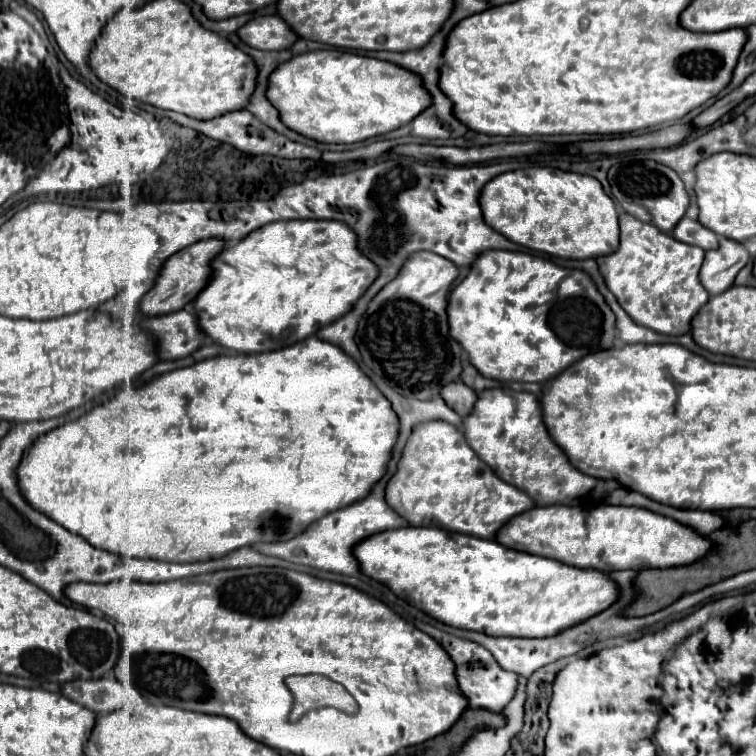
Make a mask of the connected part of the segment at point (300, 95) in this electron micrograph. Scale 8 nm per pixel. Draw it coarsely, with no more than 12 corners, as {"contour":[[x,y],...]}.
{"contour":[[339,49],[291,57],[267,99],[291,131],[357,143],[429,105],[411,71]]}

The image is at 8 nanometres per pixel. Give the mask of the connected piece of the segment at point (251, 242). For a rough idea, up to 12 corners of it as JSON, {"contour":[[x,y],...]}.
{"contour":[[339,221],[225,247],[193,305],[239,353],[315,335],[377,267]]}

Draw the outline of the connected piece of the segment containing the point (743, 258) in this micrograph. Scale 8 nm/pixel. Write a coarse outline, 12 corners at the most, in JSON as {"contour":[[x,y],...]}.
{"contour":[[719,237],[699,279],[715,297],[751,255],[739,241]]}

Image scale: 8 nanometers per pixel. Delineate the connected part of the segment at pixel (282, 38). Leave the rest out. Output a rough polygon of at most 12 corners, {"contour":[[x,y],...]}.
{"contour":[[279,15],[253,17],[237,29],[249,47],[289,49],[297,35]]}

